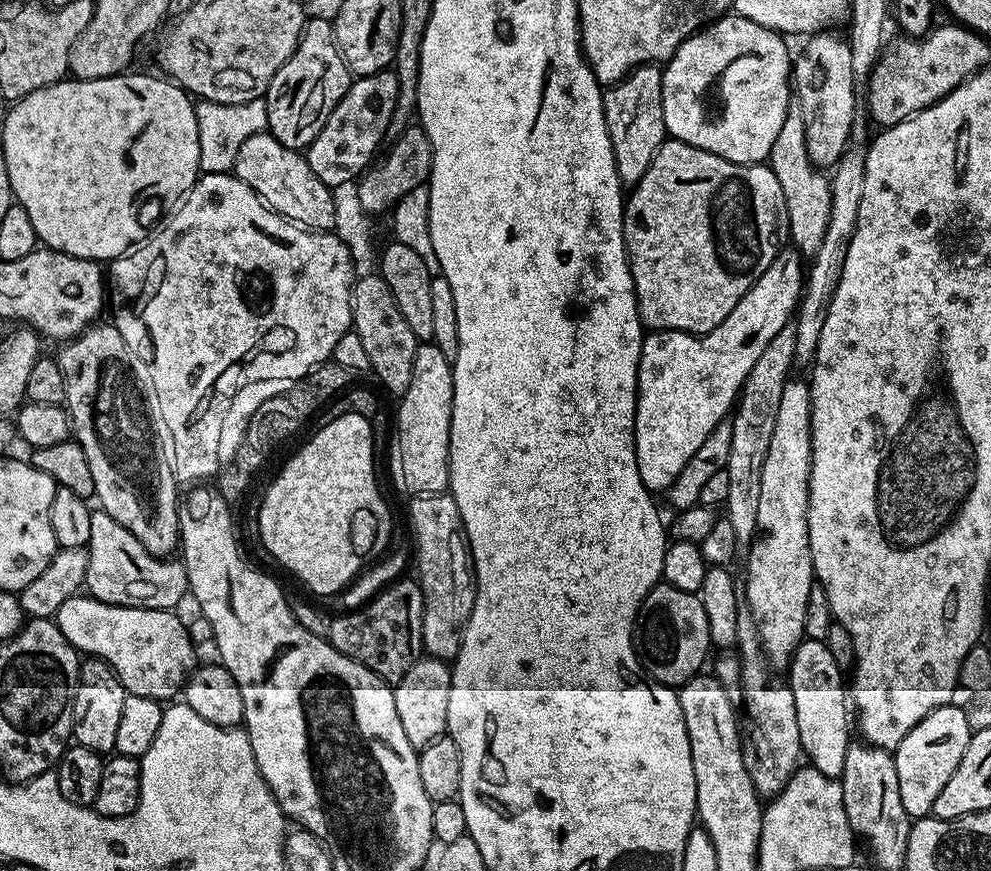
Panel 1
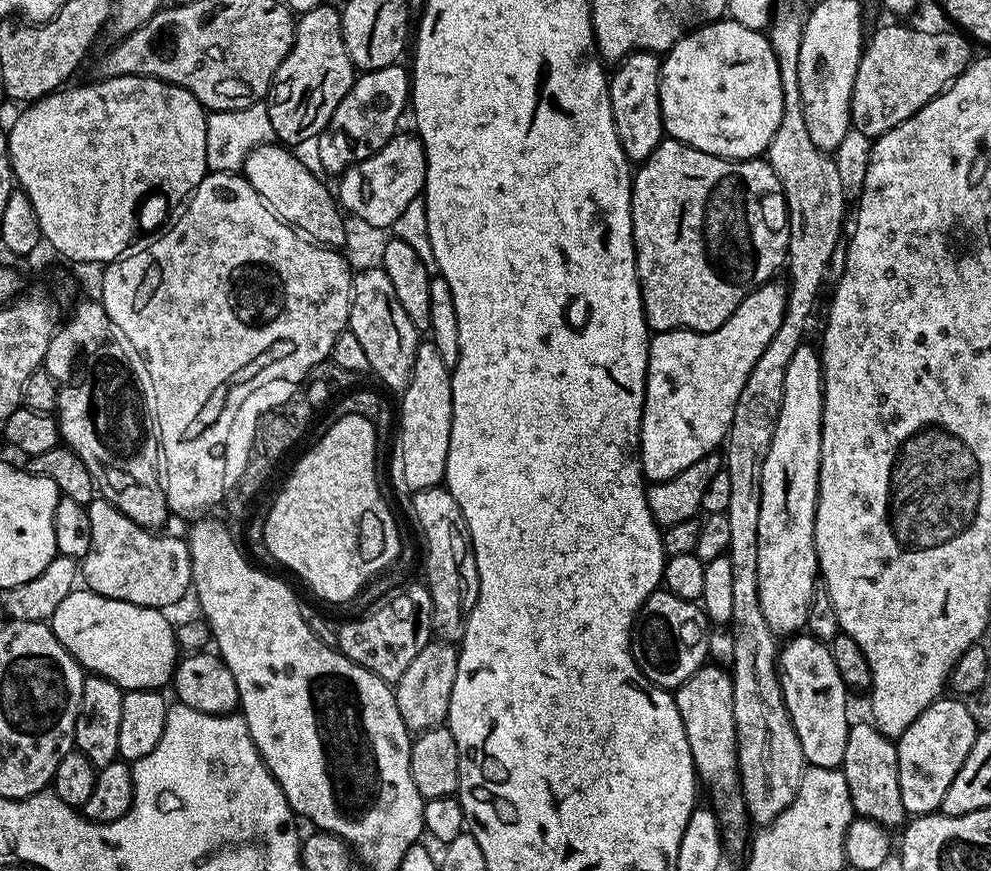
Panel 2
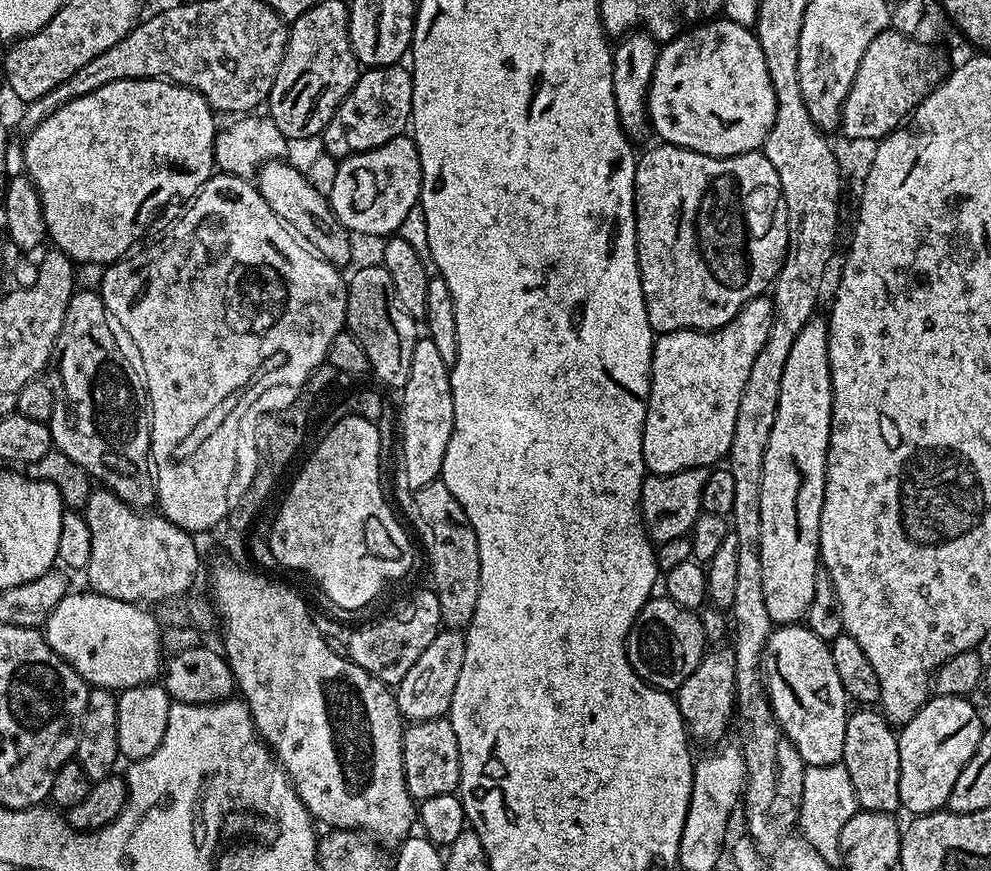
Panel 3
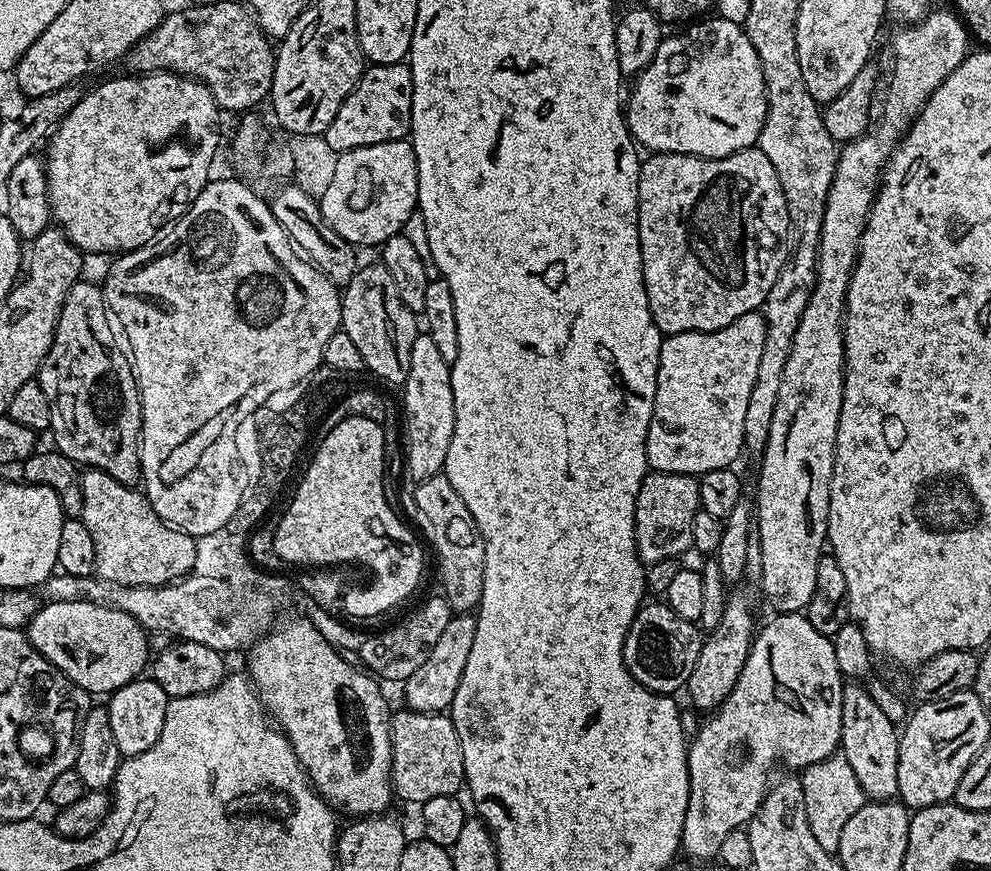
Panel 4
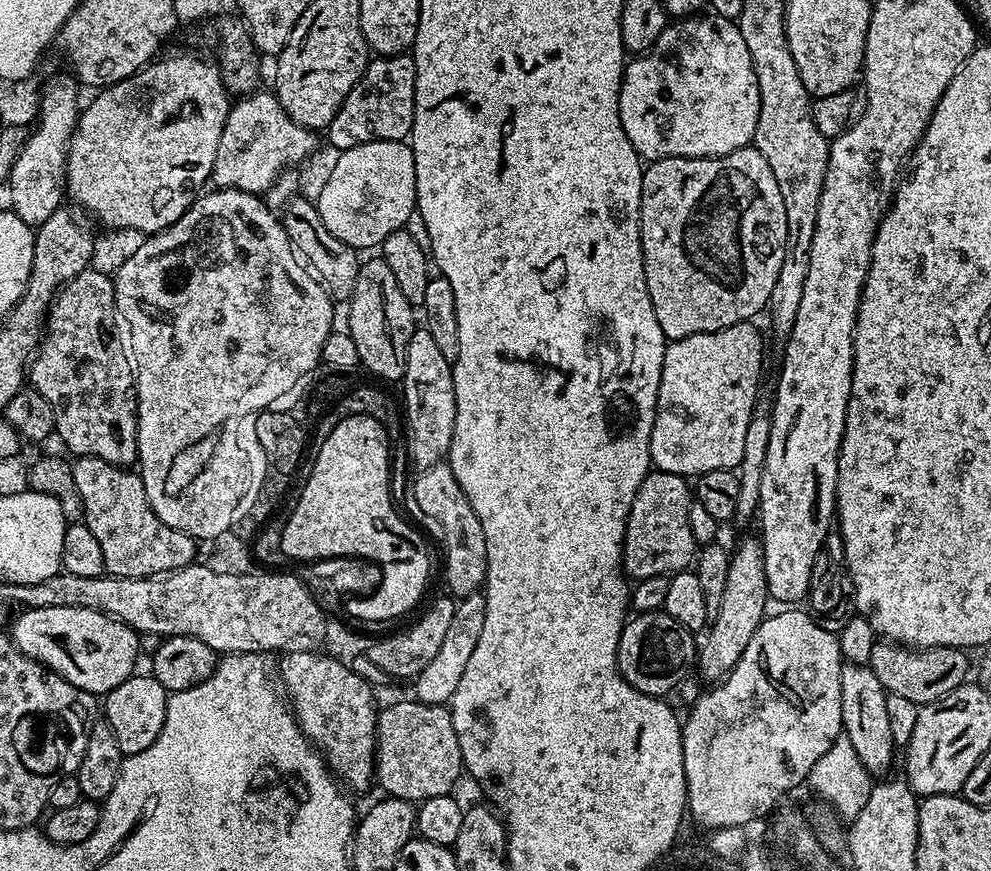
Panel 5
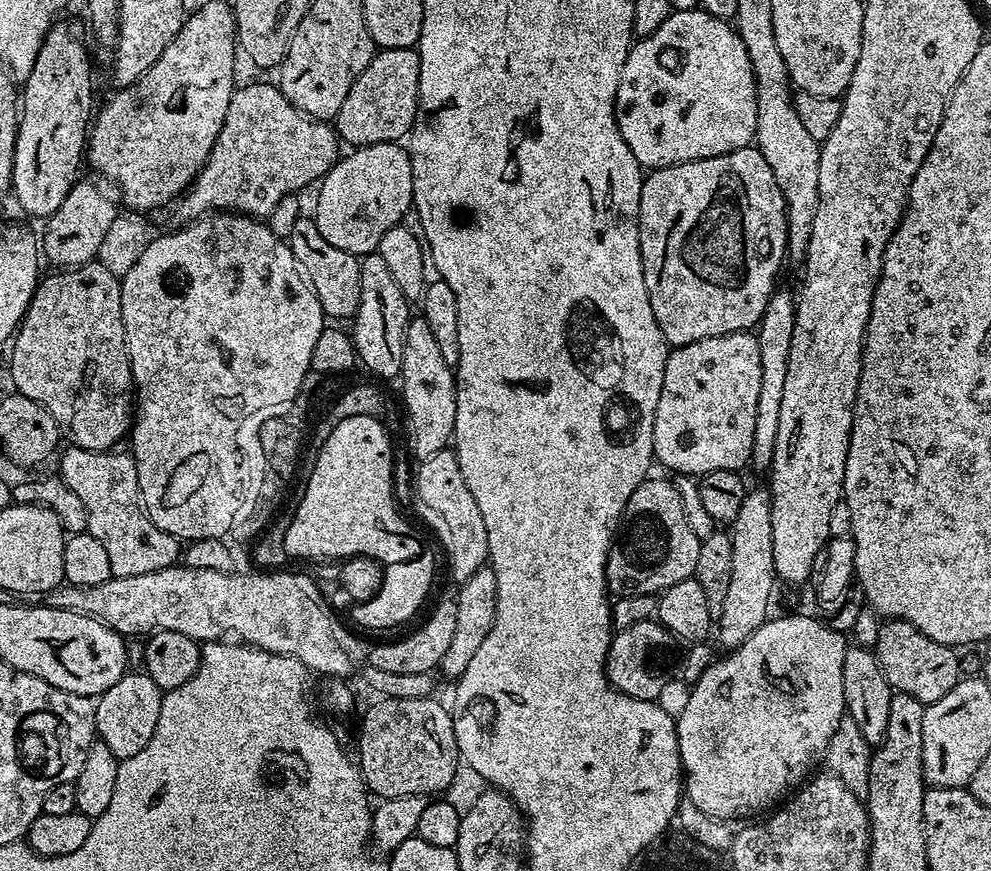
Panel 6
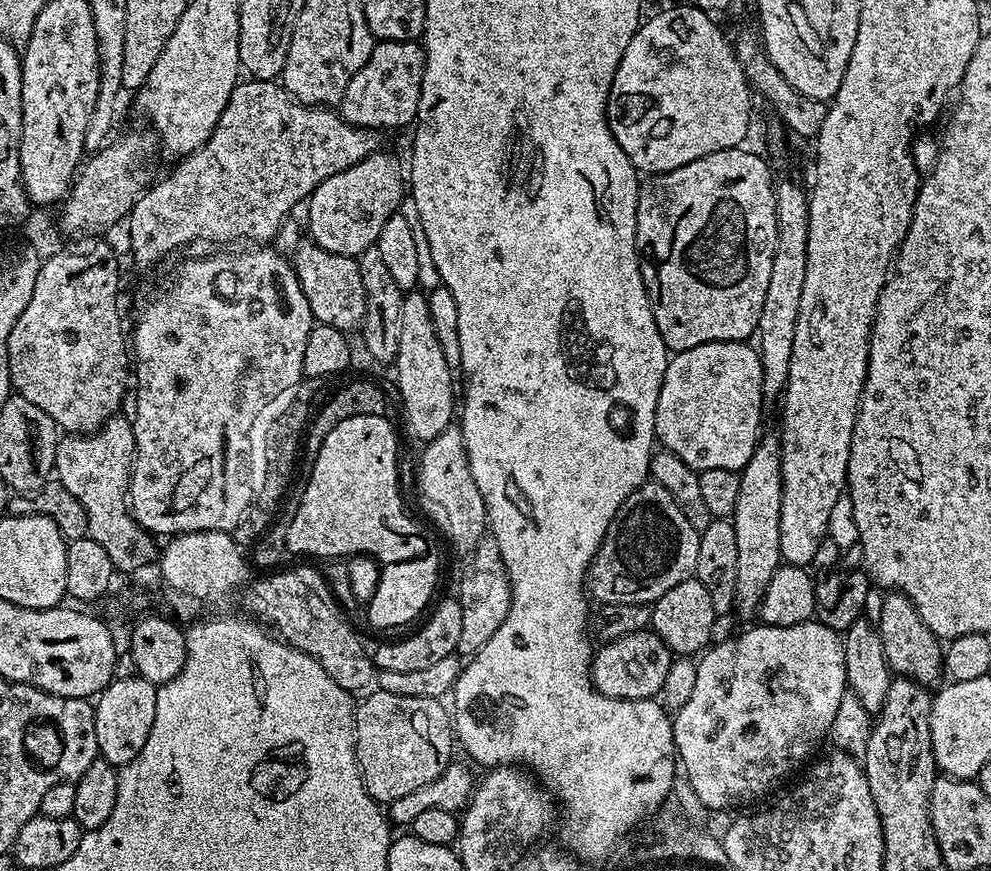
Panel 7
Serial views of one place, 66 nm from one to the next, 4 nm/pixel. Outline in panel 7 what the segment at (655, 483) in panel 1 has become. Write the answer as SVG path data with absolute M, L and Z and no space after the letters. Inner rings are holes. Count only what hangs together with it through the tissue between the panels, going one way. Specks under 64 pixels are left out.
M723 340L722 342L706 342L702 346L694 346L690 350L682 350L675 353L669 359L666 366L666 374L662 378L662 390L658 394L658 406L656 407L656 440L661 444L663 451L673 452L686 462L686 466L695 468L697 472L702 473L706 470L730 470L739 472L750 462L750 458L756 449L756 442L762 435L760 429L760 411L766 408L763 398L763 368L760 361L760 354L751 343L742 340Z

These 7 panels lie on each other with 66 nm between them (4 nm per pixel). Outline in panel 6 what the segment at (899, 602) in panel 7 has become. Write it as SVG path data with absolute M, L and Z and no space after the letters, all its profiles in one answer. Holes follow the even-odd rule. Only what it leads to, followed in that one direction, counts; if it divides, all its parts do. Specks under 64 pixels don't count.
M888 618L881 624L884 625L876 632L874 651L878 666L882 666L882 674L893 693L909 696L927 706L954 690L956 683L962 679L962 672L960 656L956 653L959 651L953 645L926 638L926 634L922 634L905 620Z

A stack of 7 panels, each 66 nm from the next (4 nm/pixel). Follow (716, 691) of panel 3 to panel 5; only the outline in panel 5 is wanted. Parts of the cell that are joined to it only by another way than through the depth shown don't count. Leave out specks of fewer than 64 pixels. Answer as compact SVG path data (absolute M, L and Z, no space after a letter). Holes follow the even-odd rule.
M759 535L744 536L736 544L730 554L730 570L726 570L726 590L722 590L722 603L718 609L718 618L710 622L708 637L698 648L698 672L704 680L719 682L742 658L746 646L750 646L750 638L758 630L758 626L766 618L769 611L770 597L766 570L764 569L764 546Z

